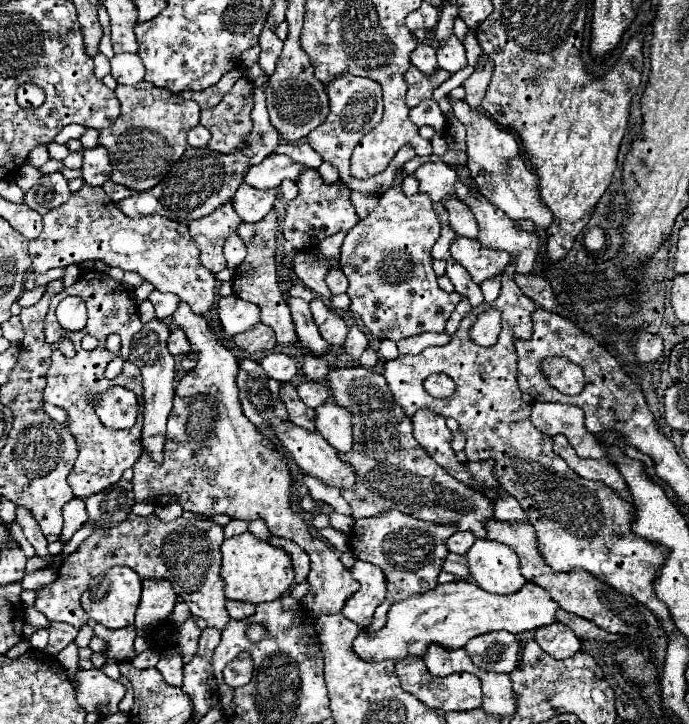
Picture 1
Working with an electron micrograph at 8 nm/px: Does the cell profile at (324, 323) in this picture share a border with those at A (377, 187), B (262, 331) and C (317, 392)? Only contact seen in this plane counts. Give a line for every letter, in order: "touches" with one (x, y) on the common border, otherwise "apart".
A: apart
B: apart
C: apart

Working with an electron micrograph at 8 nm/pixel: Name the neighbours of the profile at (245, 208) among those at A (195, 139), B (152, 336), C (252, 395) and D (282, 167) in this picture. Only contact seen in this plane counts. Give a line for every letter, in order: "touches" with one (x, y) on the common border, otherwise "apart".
A: apart
B: apart
C: apart
D: touches (259, 188)

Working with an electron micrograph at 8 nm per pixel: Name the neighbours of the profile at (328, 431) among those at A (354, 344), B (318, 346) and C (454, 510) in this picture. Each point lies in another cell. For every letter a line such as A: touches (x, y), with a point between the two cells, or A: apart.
A: apart
B: apart
C: touches (351, 422)

